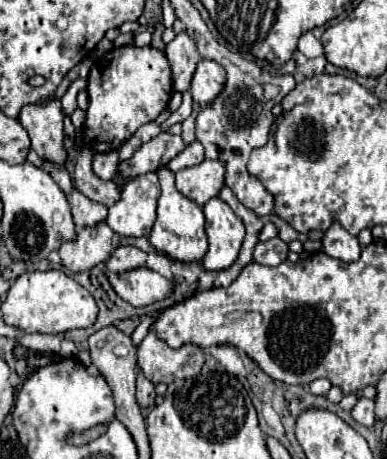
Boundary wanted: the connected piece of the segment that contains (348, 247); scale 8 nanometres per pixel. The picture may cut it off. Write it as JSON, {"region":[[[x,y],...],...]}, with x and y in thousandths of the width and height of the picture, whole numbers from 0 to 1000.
{"region":[[[860,479],[860,488],[835,510],[835,545],[871,566],[912,571],[922,566],[933,536],[922,514],[902,510],[871,479]]]}

